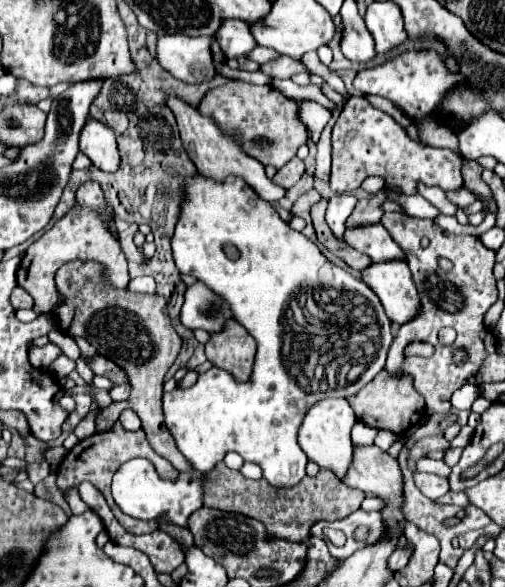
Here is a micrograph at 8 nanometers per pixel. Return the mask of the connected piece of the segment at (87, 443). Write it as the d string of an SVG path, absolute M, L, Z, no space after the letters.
M117 420L111 430L107 430L107 432L95 432L93 436L89 436L89 438L85 438L85 440L77 442L77 446L65 454L65 458L63 458L63 462L59 464L59 470L57 470L57 488L65 494L69 488L77 488L81 482L91 482L95 488L101 490L101 494L105 496L107 504L111 506L115 518L119 520L119 524L121 524L127 532L131 532L131 534L149 534L149 532L153 532L153 530L159 528L157 520L151 520L151 522L149 522L149 520L133 520L131 516L125 516L125 514L117 508L117 504L115 504L115 500L113 500L113 496L111 496L111 478L113 478L113 474L117 472L117 468L119 468L123 462L133 460L133 458L147 458L147 460L151 460L153 466L157 468L157 474L159 474L161 478L175 480L177 474L179 474L165 458L161 458L161 456L149 446L149 442L147 442L143 430L129 432L129 430L125 430L125 428L121 426L121 422Z

